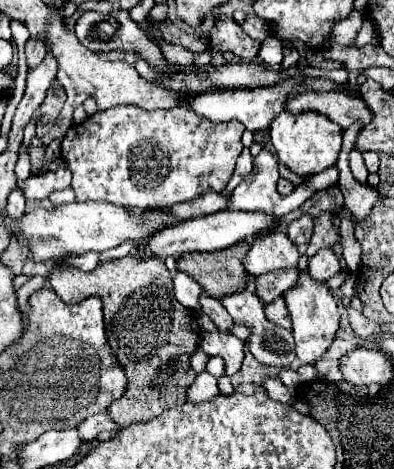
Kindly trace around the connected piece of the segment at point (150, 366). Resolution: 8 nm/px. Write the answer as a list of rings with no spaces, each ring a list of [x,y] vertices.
[[[127,255],[107,261],[89,273],[55,267],[49,275],[49,283],[53,291],[71,305],[91,295],[103,299],[107,345],[125,369],[129,381],[125,395],[107,409],[119,431],[137,421],[151,421],[165,409],[185,403],[185,391],[197,377],[189,359],[197,349],[201,329],[197,329],[195,313],[175,299],[171,275],[159,257],[139,259]]]

